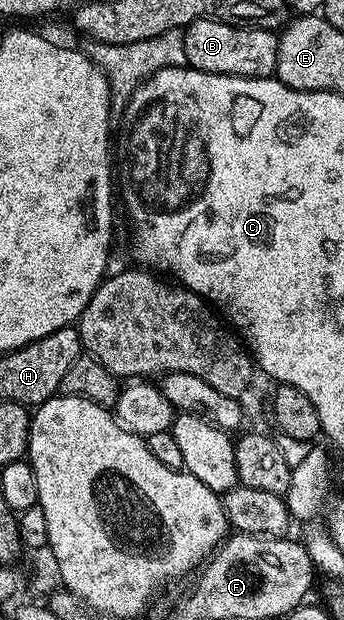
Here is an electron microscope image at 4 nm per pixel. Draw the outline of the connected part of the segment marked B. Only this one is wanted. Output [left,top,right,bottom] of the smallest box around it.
[183,20,279,78]

